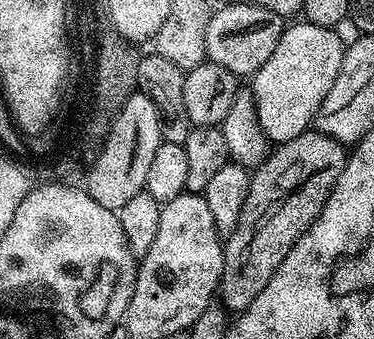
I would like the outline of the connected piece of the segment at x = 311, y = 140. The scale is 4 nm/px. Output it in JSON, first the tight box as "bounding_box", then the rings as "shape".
{"bounding_box":[218,130,348,313],"shape":[[[318,130],[302,132],[297,138],[284,140],[268,151],[267,159],[251,172],[249,198],[245,198],[245,206],[241,210],[241,218],[237,218],[237,226],[226,237],[223,245],[223,277],[219,280],[218,299],[228,313],[243,312],[261,290],[273,278],[277,266],[289,254],[289,250],[309,230],[311,223],[321,214],[333,186],[337,186],[337,178],[341,178],[341,170],[347,165],[348,149],[340,140],[327,136]]]}

